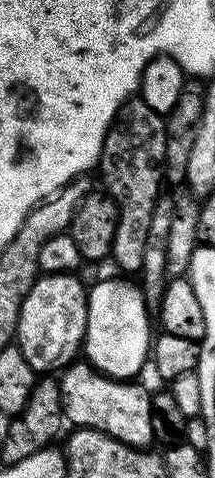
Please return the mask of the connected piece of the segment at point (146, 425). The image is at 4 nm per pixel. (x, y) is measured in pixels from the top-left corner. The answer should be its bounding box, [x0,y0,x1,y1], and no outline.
[61,364,155,448]

